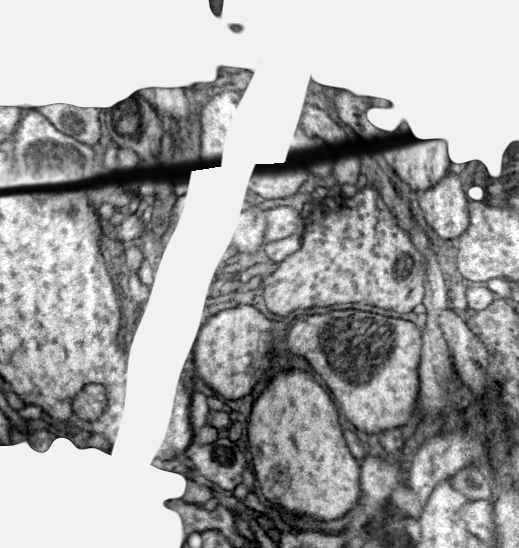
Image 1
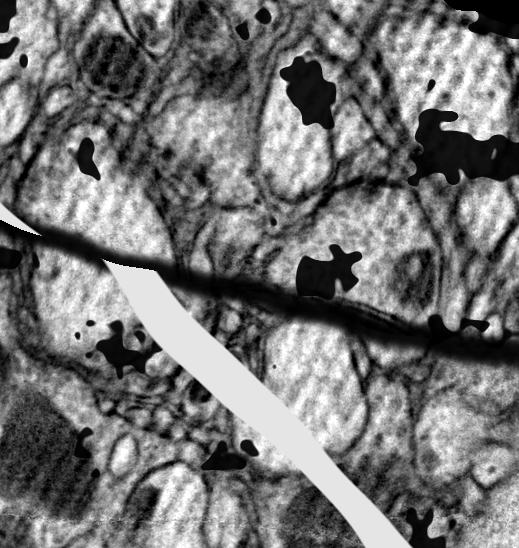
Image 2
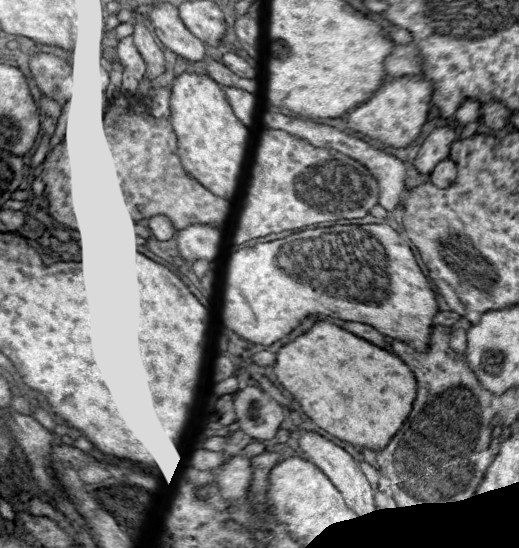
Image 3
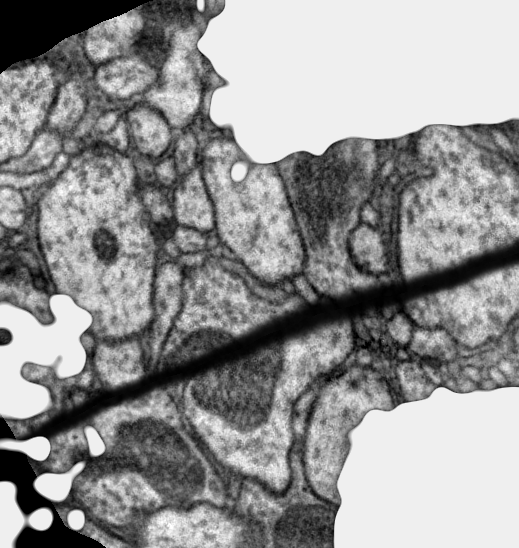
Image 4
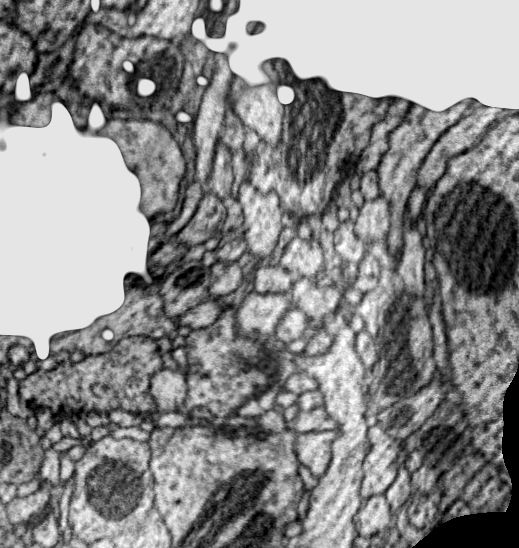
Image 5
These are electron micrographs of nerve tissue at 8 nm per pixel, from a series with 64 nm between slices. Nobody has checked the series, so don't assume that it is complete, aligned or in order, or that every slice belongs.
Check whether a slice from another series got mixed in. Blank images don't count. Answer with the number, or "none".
5

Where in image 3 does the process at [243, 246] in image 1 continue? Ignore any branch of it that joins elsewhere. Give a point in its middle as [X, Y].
[203, 243]

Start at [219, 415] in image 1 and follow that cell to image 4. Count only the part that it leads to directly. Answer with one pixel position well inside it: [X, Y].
[400, 328]

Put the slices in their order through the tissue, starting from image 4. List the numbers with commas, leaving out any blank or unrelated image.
4, 3, 2, 1

